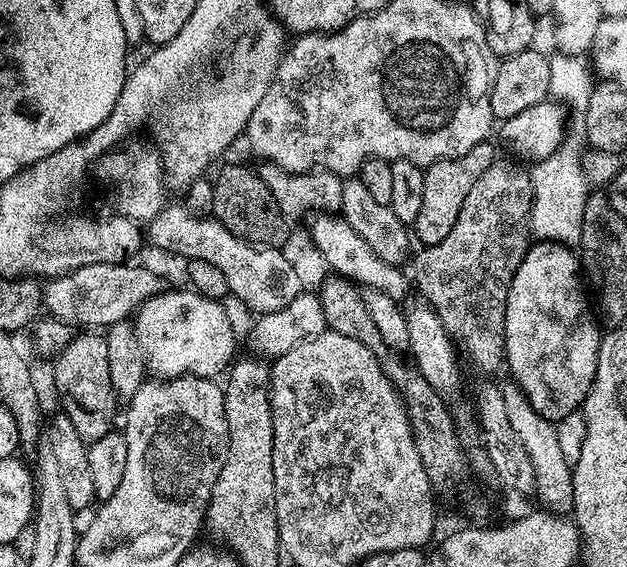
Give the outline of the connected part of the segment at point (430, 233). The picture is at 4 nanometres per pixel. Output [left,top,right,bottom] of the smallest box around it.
[413,142,497,246]

